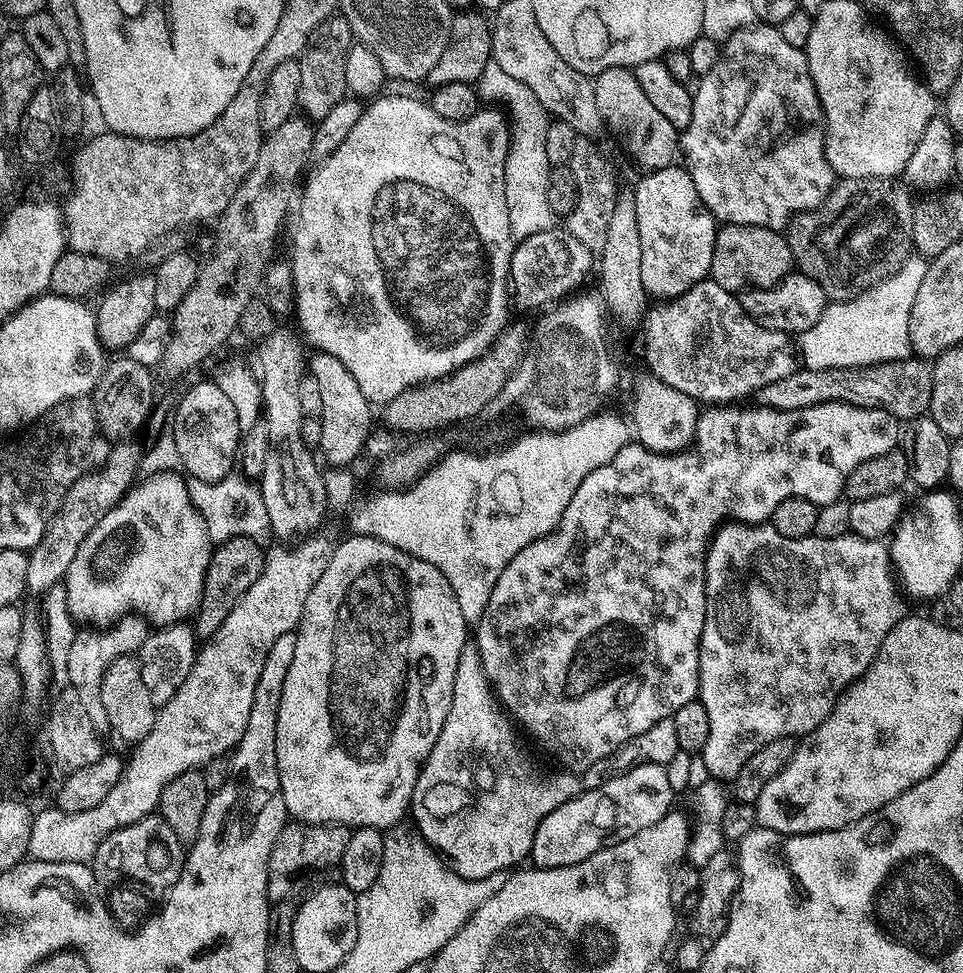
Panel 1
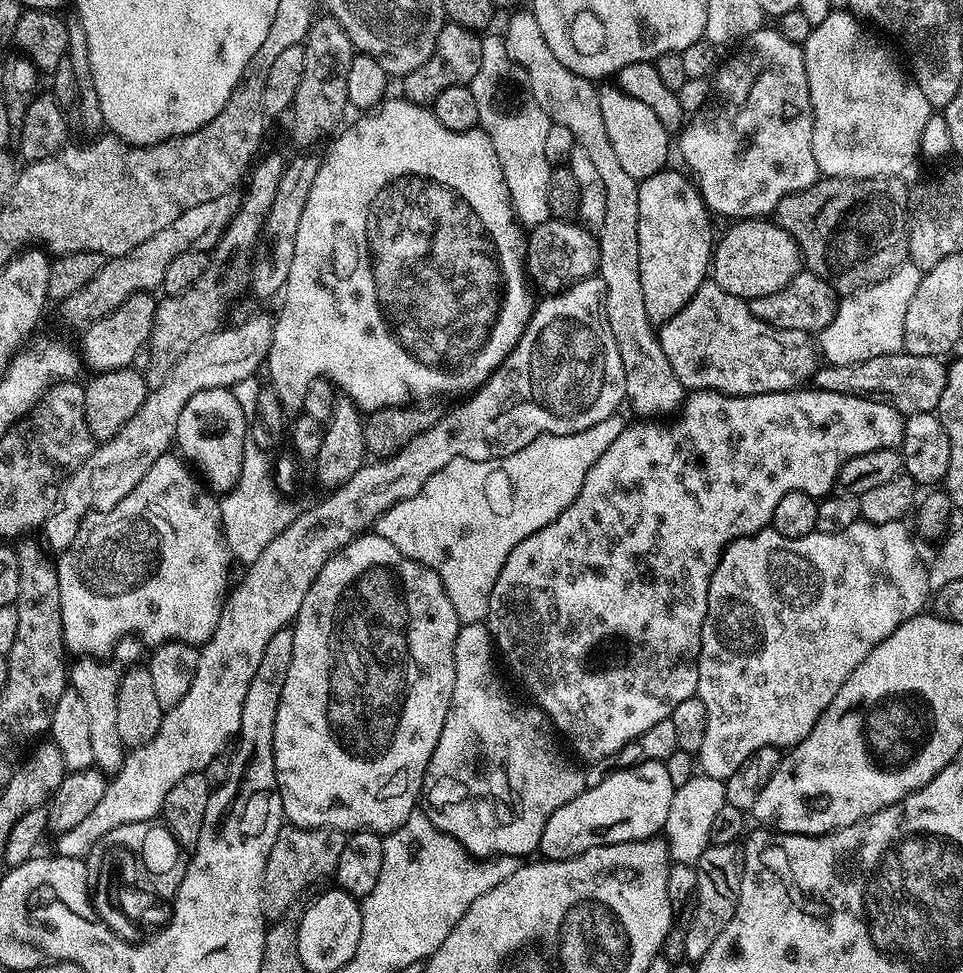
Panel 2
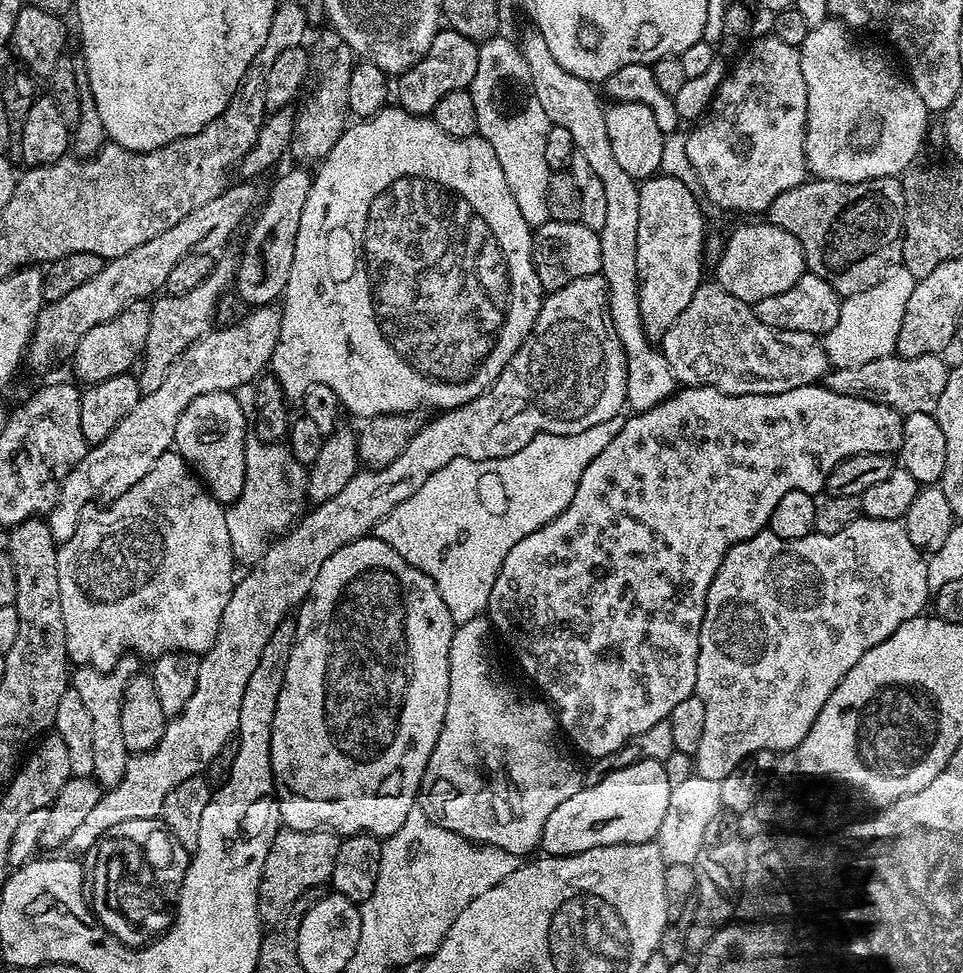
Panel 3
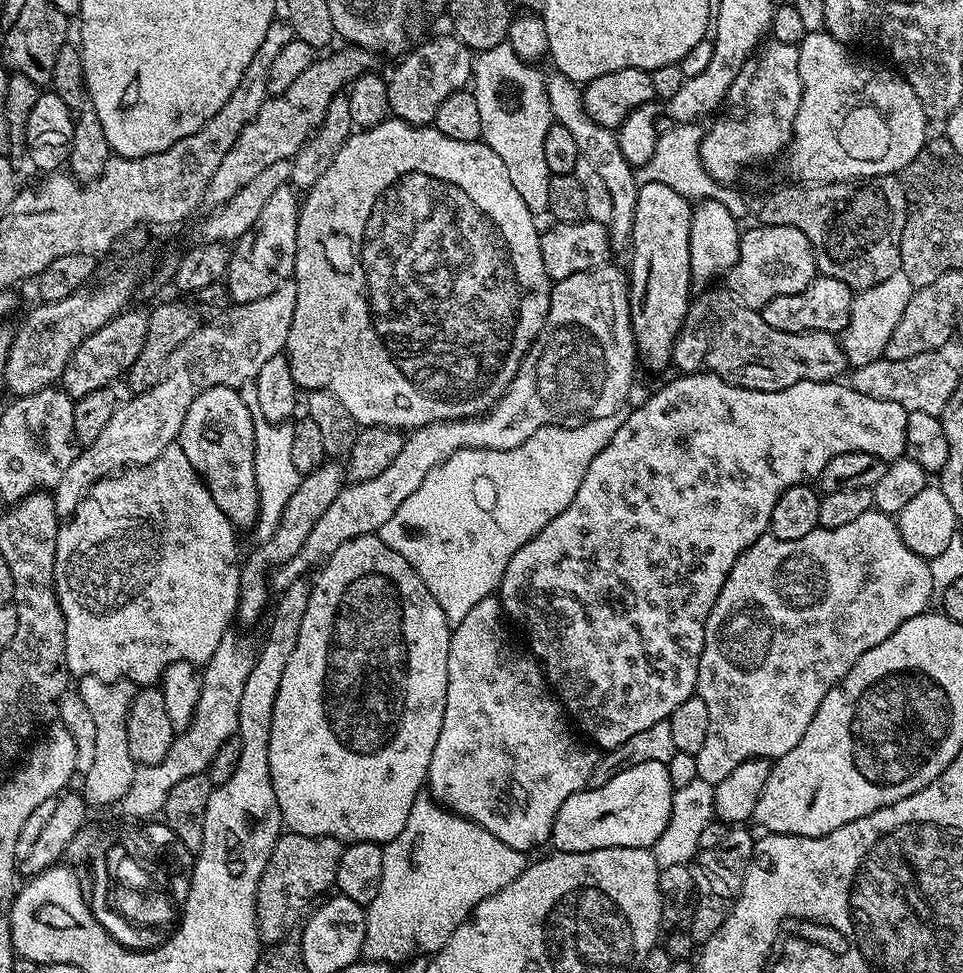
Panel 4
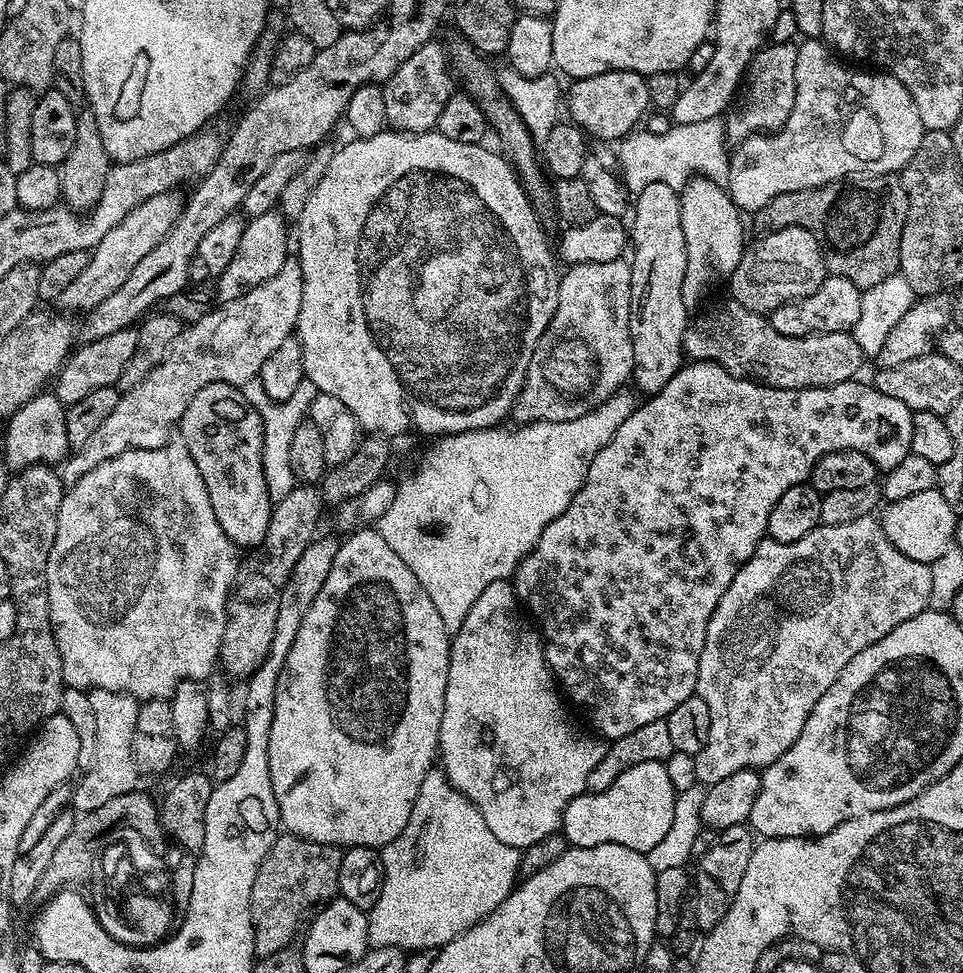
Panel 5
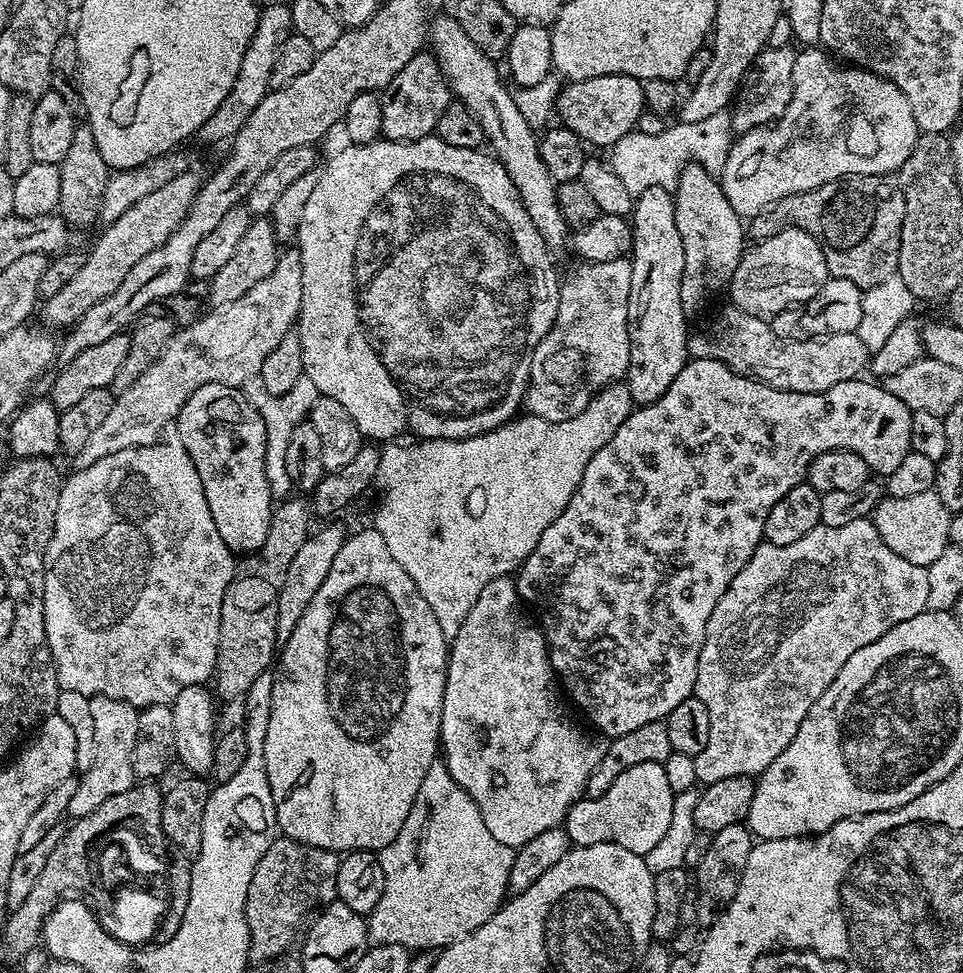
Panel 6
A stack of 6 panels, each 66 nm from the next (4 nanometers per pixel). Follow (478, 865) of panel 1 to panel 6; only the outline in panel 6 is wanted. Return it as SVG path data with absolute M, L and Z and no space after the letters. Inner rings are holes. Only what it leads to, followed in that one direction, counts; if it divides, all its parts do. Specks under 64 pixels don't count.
M511 575L494 578L494 582L490 582L486 590L482 590L482 594L478 594L478 602L470 606L470 614L466 614L462 622L462 630L458 630L458 634L451 637L450 640L448 677L446 678L446 690L442 702L442 722L440 723L443 763L448 765L450 774L458 782L458 786L462 786L462 790L466 790L470 798L474 798L482 814L482 822L486 822L486 830L490 830L490 834L494 834L498 842L510 846L513 850L530 842L530 838L538 838L538 834L543 834L551 828L559 828L567 821L568 811L587 793L590 774L594 774L594 766L602 762L609 741L609 737L589 730L583 723L580 725L572 717L573 709L566 703L565 693L558 683L556 672L552 669L552 663L548 657L548 642L544 638L543 631L534 623L533 617L531 615L528 617L523 610L525 611L522 607L520 591L516 589L516 581Z

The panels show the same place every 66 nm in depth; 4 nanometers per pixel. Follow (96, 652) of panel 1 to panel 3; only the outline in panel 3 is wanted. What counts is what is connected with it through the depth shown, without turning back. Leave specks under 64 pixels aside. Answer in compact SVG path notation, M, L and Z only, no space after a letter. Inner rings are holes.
M122 658L110 672L99 672L97 668L77 667L70 676L70 686L78 690L86 711L90 713L92 723L92 744L94 746L94 770L92 776L101 789L107 790L122 782L122 774L126 774L126 762L130 753L126 750L126 742L122 738L122 698L128 685L128 679L137 675L137 661Z

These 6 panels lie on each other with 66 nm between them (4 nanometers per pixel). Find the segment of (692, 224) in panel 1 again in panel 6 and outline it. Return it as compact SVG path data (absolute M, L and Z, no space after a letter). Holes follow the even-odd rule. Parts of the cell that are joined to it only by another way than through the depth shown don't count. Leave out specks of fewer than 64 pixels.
M652 186L637 195L630 217L632 225L632 277L630 278L630 302L628 303L628 333L630 334L630 362L626 373L626 383L632 395L633 405L652 404L666 390L670 382L678 378L690 357L688 354L689 317L682 306L682 278L684 277L684 255L682 254L682 234L678 234L678 222L674 218L676 201L673 193L662 186Z

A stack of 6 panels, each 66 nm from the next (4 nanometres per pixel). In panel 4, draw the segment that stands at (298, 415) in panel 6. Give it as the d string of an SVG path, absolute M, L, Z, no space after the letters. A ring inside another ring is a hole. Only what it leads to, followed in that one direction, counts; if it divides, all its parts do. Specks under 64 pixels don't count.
M247 380L237 388L242 402L248 400L246 406L255 424L255 454L254 454L254 474L255 485L259 496L259 515L253 525L253 533L256 532L257 541L268 540L274 530L277 529L278 522L284 513L286 503L300 485L302 473L295 469L291 459L291 439L293 438L293 428L291 423L271 424L262 418L261 407L258 403L258 388L255 380Z

